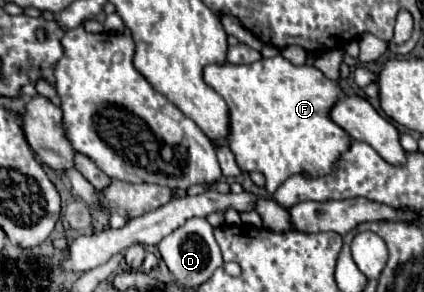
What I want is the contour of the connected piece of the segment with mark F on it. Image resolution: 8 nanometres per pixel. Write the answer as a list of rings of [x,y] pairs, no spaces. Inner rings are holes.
[[[276,55],[250,65],[206,65],[204,81],[228,105],[228,147],[238,167],[246,173],[264,173],[268,195],[294,173],[308,171],[314,177],[330,173],[350,145],[350,135],[328,117],[342,89],[316,67],[294,67],[288,59]]]

